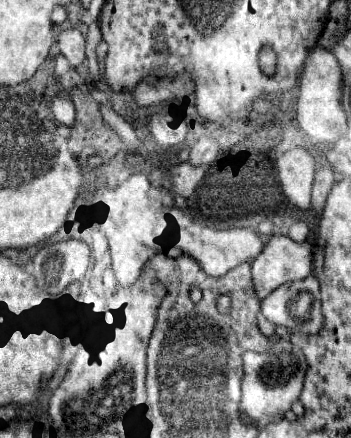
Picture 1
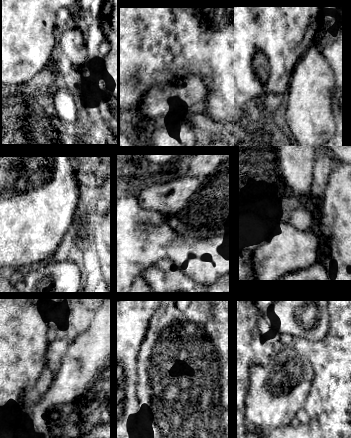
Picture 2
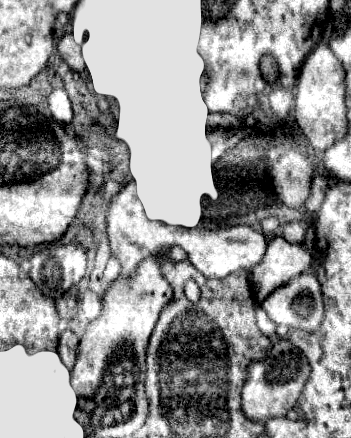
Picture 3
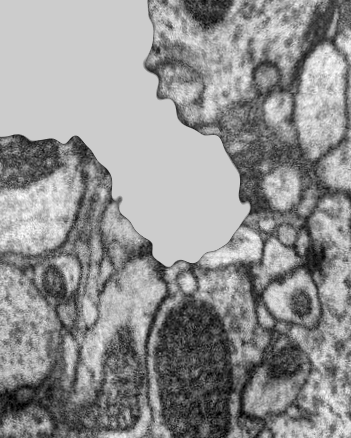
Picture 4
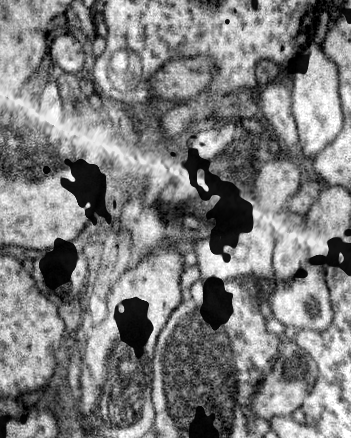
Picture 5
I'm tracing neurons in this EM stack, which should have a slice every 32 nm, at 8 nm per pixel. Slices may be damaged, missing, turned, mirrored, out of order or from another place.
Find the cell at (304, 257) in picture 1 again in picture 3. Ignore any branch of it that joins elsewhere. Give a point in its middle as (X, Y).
(283, 262)

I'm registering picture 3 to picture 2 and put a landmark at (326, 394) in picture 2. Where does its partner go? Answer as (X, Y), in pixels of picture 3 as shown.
(321, 388)

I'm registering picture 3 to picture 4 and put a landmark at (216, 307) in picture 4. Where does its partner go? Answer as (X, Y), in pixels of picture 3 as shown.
(216, 316)

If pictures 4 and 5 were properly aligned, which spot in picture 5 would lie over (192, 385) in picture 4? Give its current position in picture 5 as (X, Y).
(197, 384)

